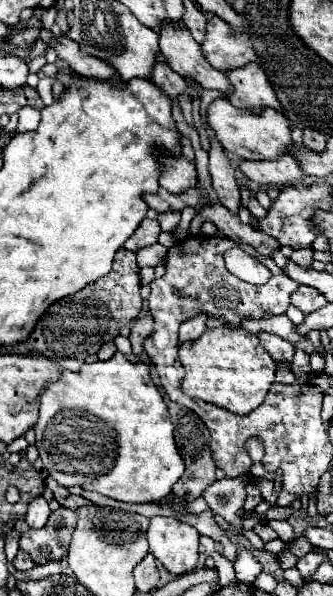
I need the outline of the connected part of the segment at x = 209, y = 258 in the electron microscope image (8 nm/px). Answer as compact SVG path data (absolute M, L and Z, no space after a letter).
M187 236L185 240L169 248L165 260L167 272L163 278L155 278L151 282L151 296L147 300L147 308L155 320L155 328L153 334L145 340L145 352L155 372L159 372L159 368L165 366L179 366L179 360L175 358L177 356L175 340L177 340L179 324L195 316L195 312L207 312L209 316L225 316L229 326L239 326L241 318L269 318L275 314L285 314L285 310L289 308L291 304L289 296L299 288L299 284L291 280L271 258L263 258L263 256L253 256L253 258L257 258L271 270L272 276L269 282L255 286L239 280L223 266L223 252L231 248L241 248L247 254L253 252L253 248L247 244L239 244L219 236L213 238Z

